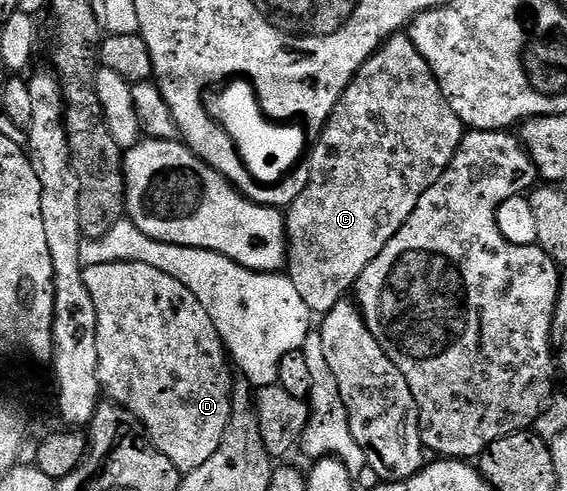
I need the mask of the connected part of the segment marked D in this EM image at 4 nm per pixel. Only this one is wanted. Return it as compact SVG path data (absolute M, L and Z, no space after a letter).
M106 262L102 266L90 266L84 270L84 281L86 290L90 290L90 298L94 298L94 310L98 316L97 374L103 395L111 403L121 404L127 412L133 412L154 442L154 446L158 446L158 450L162 450L162 454L166 454L166 458L170 458L170 462L174 462L174 466L179 468L181 473L187 474L198 470L198 466L202 466L202 462L210 462L210 458L214 458L214 454L222 446L222 438L232 417L234 372L230 367L230 357L225 349L224 339L218 334L210 314L206 314L202 302L198 302L198 298L194 298L194 294L190 294L190 290L186 290L186 286L178 282L178 278L170 278L170 274L162 274L162 270L146 266L146 262Z

